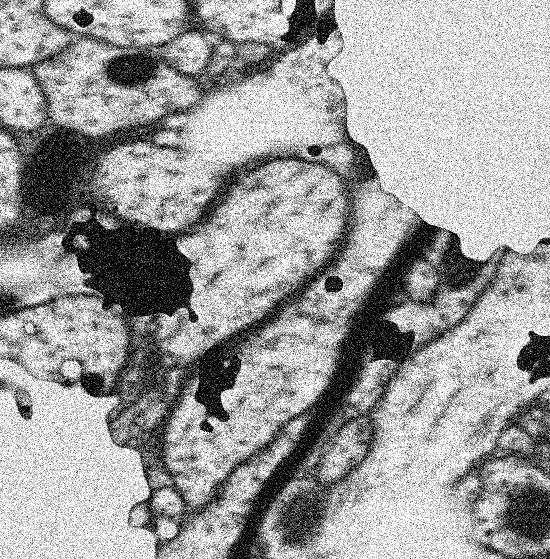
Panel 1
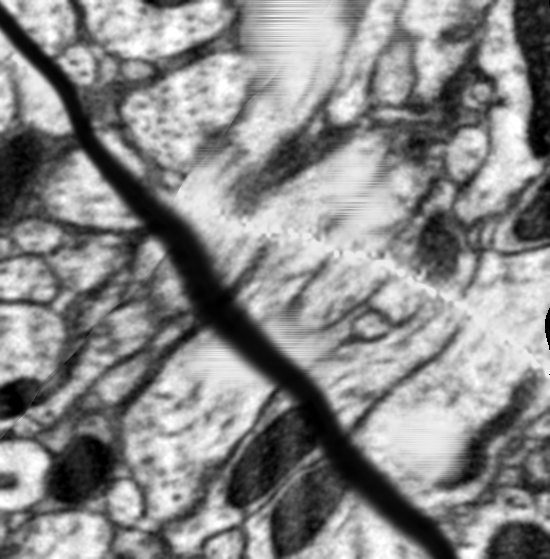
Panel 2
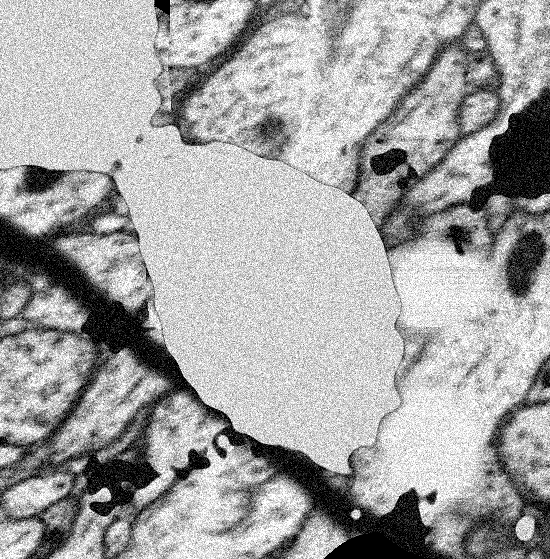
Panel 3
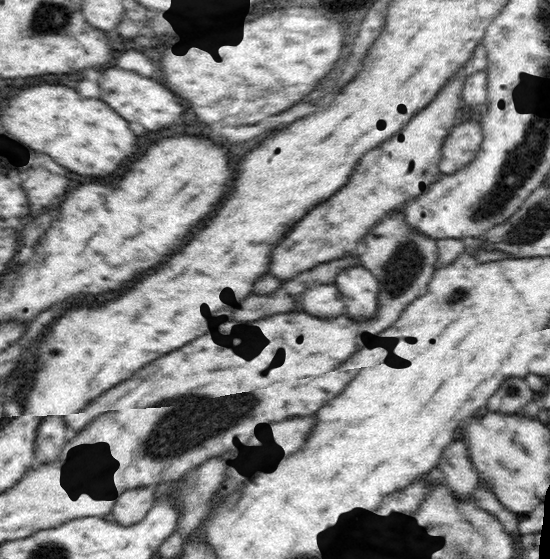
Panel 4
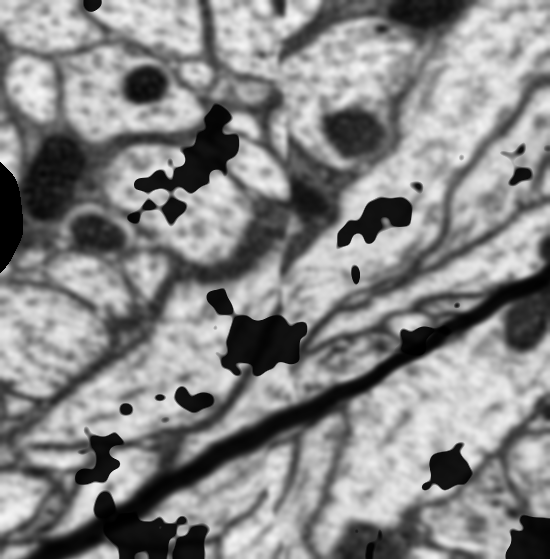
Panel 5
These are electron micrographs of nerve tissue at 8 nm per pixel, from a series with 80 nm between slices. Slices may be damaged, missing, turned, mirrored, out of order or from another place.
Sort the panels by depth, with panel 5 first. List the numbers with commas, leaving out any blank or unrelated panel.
5, 3, 4, 1, 2

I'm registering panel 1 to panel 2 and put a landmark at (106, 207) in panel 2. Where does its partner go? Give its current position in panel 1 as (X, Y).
(144, 203)

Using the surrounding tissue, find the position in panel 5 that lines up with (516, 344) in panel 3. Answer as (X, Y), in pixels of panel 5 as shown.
(521, 379)

